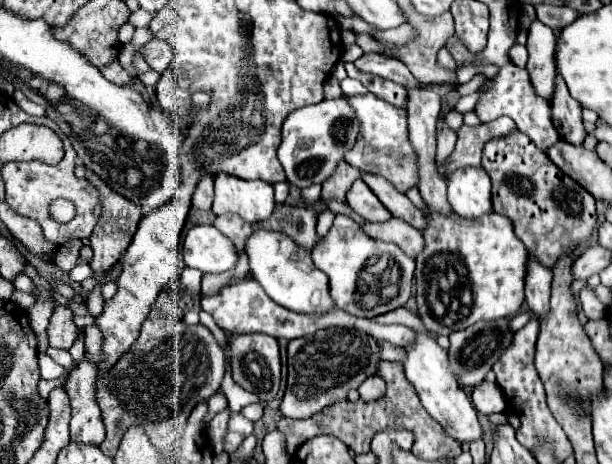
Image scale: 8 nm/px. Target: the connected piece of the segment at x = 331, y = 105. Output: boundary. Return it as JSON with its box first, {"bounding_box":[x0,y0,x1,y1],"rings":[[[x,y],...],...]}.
{"bounding_box":[278,100,358,188],"rings":[[[322,100],[306,108],[298,108],[284,120],[282,144],[278,148],[278,160],[286,172],[290,184],[306,188],[310,184],[322,184],[336,168],[344,152],[350,150],[358,136],[358,122],[352,108],[344,100]]]}

